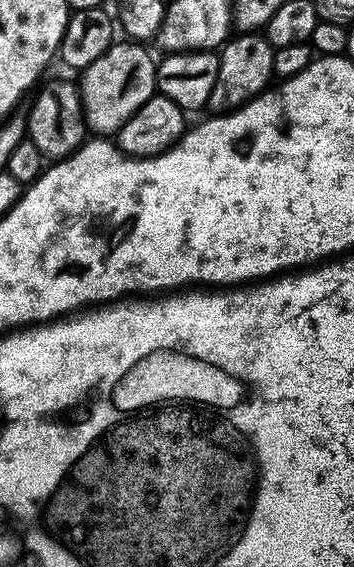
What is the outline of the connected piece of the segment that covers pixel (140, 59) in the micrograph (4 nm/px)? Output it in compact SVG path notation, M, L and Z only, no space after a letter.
M115 42L111 44L109 50L100 58L96 58L96 62L92 62L81 73L80 91L82 93L82 115L86 117L86 126L91 133L94 134L114 134L122 127L122 123L136 110L140 110L140 106L144 106L144 102L148 102L151 96L156 92L156 60L153 60L148 53L145 52L143 45L138 42Z

